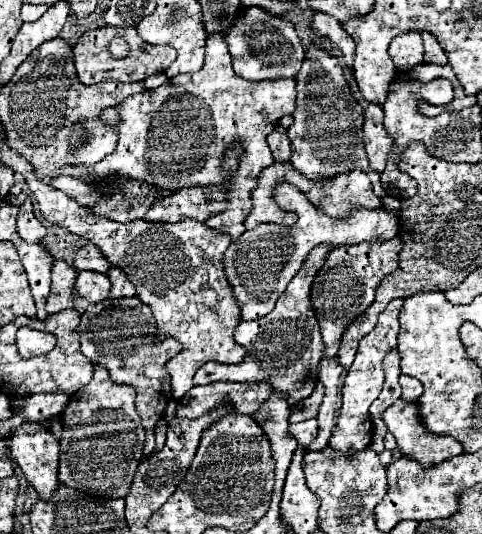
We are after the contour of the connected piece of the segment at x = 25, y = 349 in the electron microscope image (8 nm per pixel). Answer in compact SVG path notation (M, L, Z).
M22 327L18 331L18 349L24 359L50 351L54 347L54 343L56 343L54 337L48 333L40 333L40 331L34 331L28 327Z

